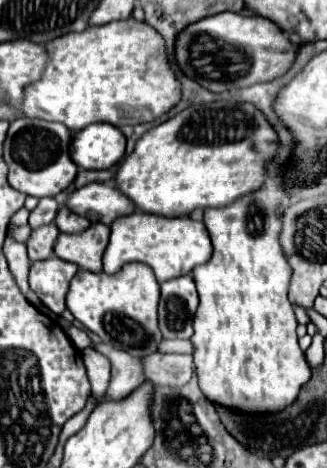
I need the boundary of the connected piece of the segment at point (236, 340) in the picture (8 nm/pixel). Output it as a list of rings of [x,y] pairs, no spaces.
[[[268,164],[266,180],[260,190],[240,196],[230,206],[204,210],[204,224],[212,238],[214,254],[190,274],[200,296],[192,336],[192,344],[196,346],[194,366],[200,388],[212,402],[240,408],[242,412],[276,412],[286,408],[298,396],[300,386],[310,380],[310,366],[298,346],[294,304],[288,300],[292,268],[280,246],[280,210],[292,202],[296,202],[296,198],[290,198],[284,190],[276,166]]]

